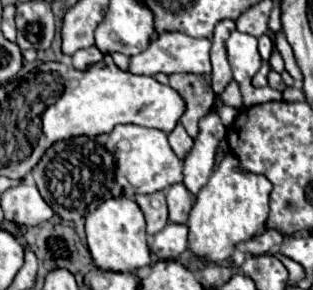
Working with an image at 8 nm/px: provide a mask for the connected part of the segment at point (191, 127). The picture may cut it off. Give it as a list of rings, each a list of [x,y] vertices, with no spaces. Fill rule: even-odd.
[[[175,73],[169,75],[169,85],[179,91],[187,103],[187,111],[181,125],[191,139],[199,135],[199,119],[209,115],[215,107],[215,93],[211,91],[211,75],[197,73]]]

